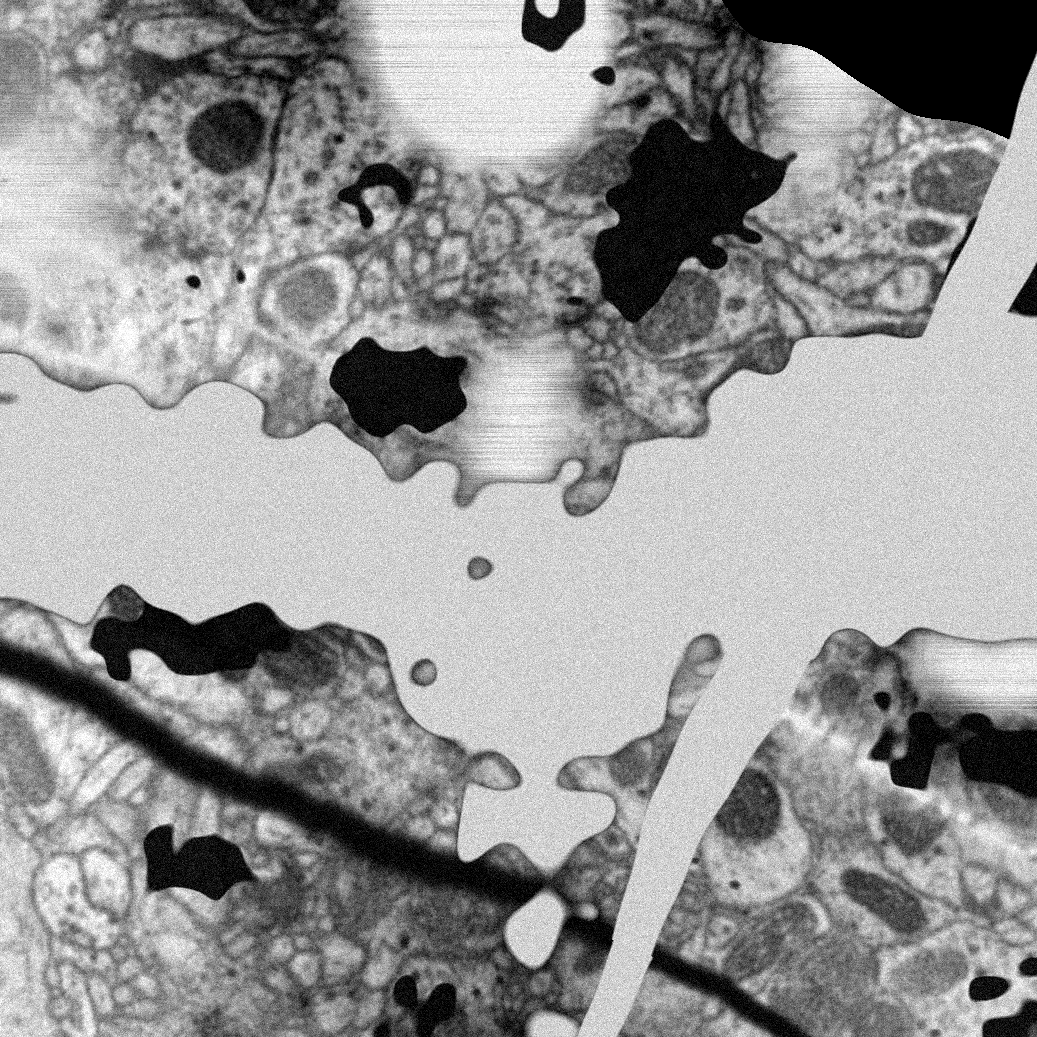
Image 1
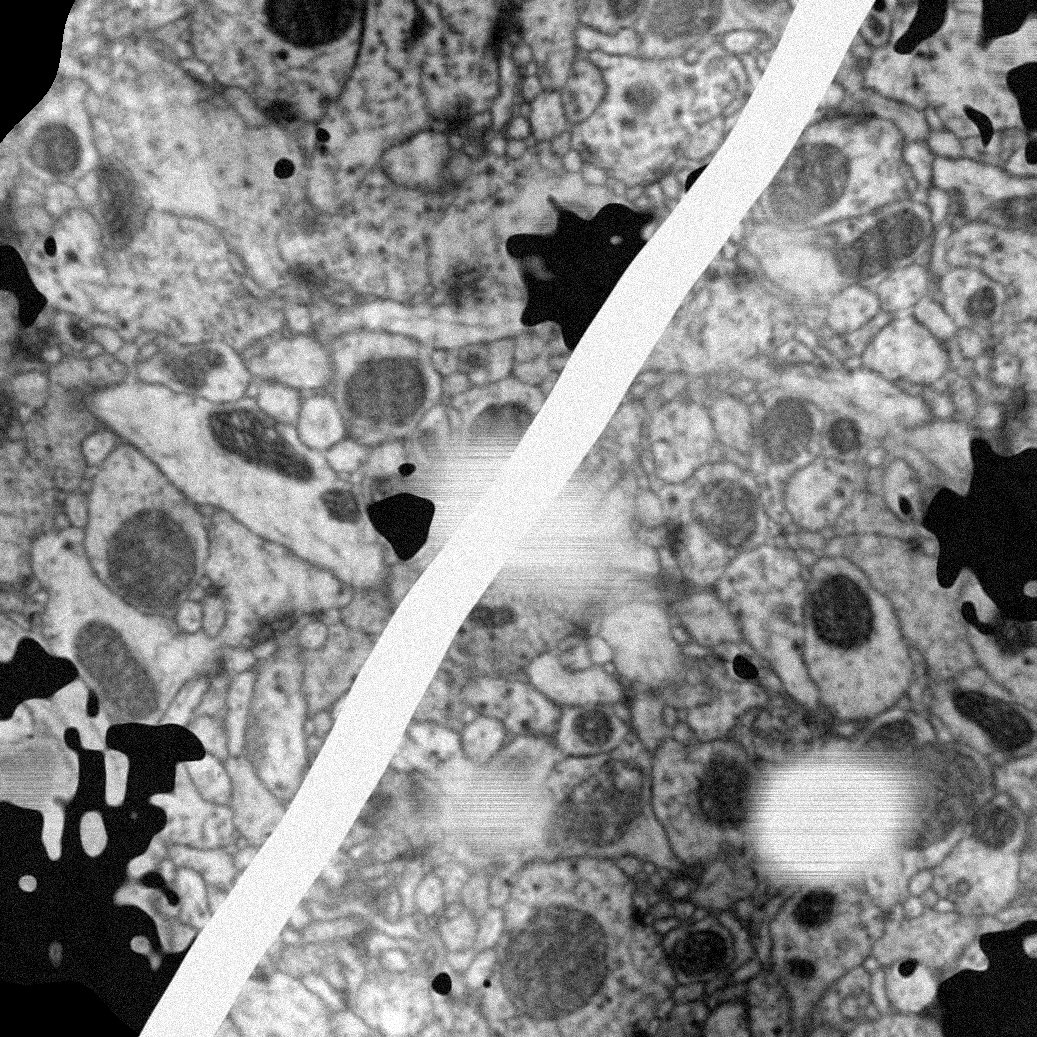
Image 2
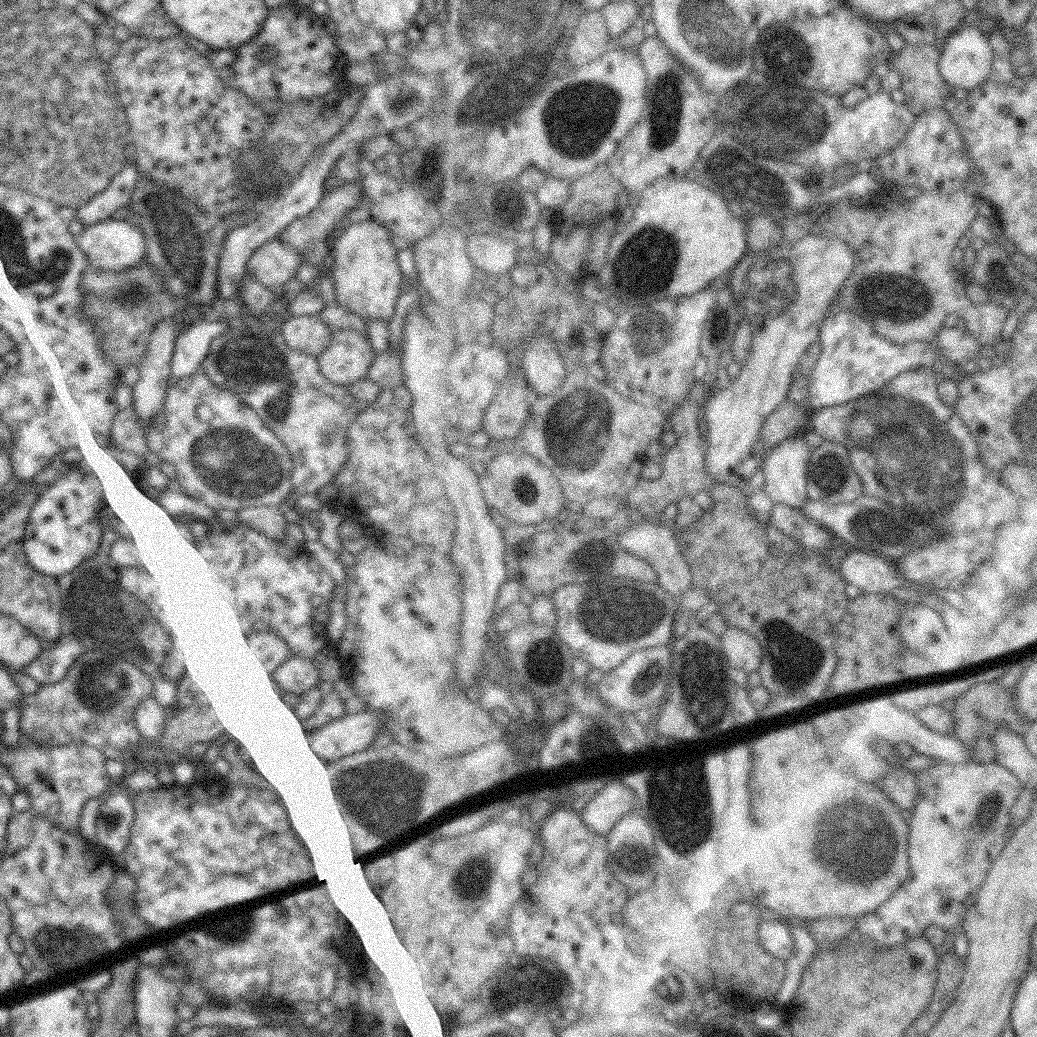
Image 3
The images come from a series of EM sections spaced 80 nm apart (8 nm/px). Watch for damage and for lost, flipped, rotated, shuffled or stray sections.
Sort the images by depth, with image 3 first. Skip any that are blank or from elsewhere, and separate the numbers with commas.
3, 1, 2

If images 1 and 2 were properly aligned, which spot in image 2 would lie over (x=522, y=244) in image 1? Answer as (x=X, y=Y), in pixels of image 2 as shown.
(x=609, y=98)

